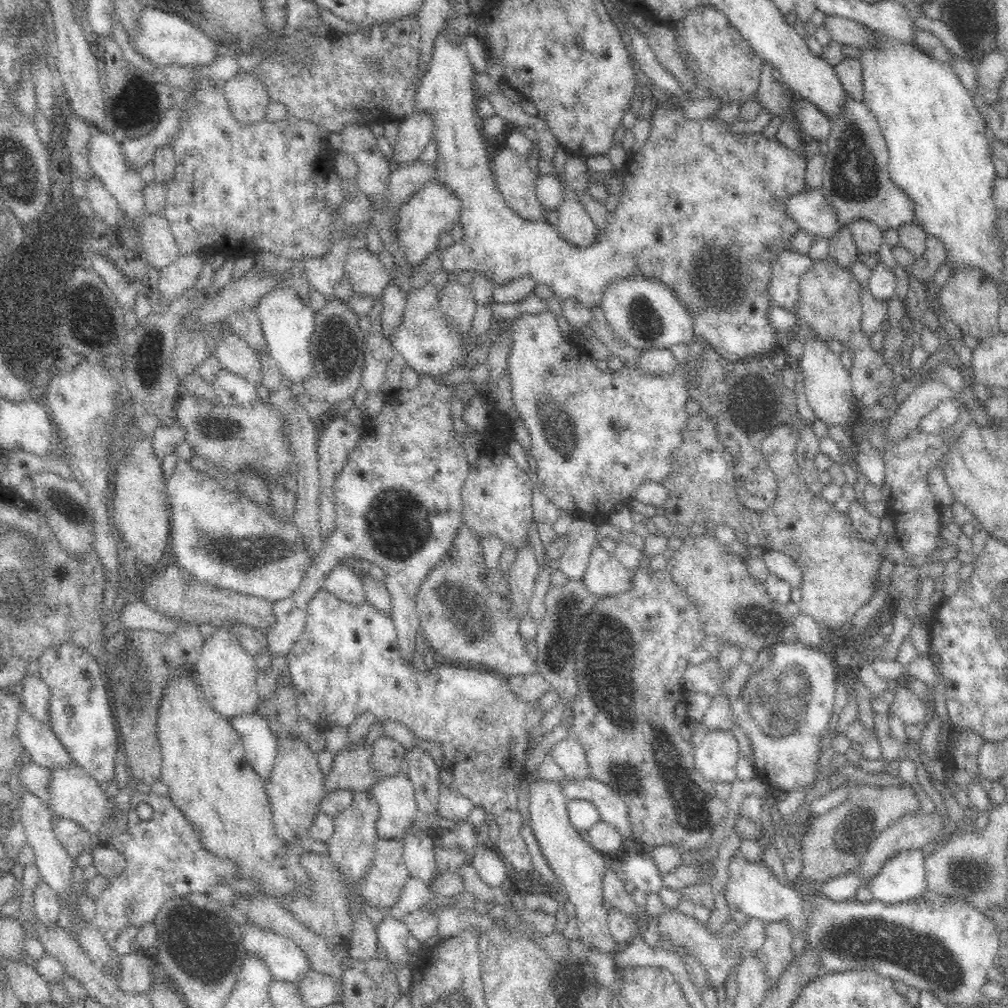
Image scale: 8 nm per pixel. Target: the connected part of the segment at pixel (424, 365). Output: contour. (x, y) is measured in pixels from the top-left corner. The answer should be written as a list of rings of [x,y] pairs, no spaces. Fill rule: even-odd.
[[[424,285],[420,290],[407,293],[407,301],[405,304],[404,316],[398,328],[390,334],[389,340],[394,352],[397,352],[406,360],[409,368],[414,369],[420,376],[421,375],[434,375],[447,374],[455,368],[459,362],[464,360],[467,351],[462,351],[462,339],[458,337],[458,331],[454,329],[451,333],[448,331],[448,323],[444,317],[440,317],[440,313],[436,311],[436,300],[438,300],[438,292],[433,285]]]

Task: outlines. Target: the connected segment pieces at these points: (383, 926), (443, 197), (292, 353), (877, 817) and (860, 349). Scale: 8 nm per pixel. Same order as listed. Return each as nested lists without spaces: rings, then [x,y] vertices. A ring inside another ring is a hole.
[[[385,918],[377,927],[378,945],[386,952],[387,960],[396,966],[409,963],[406,948],[408,930],[403,922]]]
[[[432,180],[426,182],[422,188],[418,188],[406,202],[402,203],[402,206],[396,209],[396,212],[395,220],[390,225],[390,235],[398,243],[404,261],[412,268],[416,268],[430,255],[437,255],[440,251],[438,247],[440,234],[458,224],[461,209],[458,197],[446,186]]]
[[[276,288],[265,294],[254,307],[266,340],[268,354],[276,361],[287,382],[302,382],[312,374],[310,336],[314,332],[314,310],[301,297],[297,288]]]
[[[868,784],[849,785],[849,797],[841,805],[834,807],[818,816],[809,826],[806,836],[802,836],[803,845],[801,855],[803,858],[804,870],[799,879],[822,883],[839,875],[848,875],[860,862],[865,850],[868,848],[870,841],[883,830],[889,829],[890,826],[900,821],[906,815],[913,815],[920,811],[920,802],[910,786],[906,787],[870,787]]]
[[[827,256],[824,259],[812,263],[799,282],[799,294],[794,308],[794,314],[798,317],[799,326],[810,327],[811,334],[826,342],[836,340],[842,345],[842,350],[847,350],[852,354],[853,367],[851,368],[851,395],[859,405],[875,406],[879,399],[890,393],[893,387],[892,381],[897,377],[895,366],[886,362],[882,352],[877,352],[870,345],[870,337],[861,330],[862,307],[860,303],[860,284],[853,277],[853,274],[847,267],[840,266],[832,257]]]

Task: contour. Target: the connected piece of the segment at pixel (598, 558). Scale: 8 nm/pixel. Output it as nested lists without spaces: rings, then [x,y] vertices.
[[[596,544],[580,581],[596,598],[618,594],[630,588],[632,571],[624,568],[613,553]]]

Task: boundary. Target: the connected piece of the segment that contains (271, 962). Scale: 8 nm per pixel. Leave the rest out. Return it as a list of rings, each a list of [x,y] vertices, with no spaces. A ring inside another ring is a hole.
[[[253,923],[239,924],[246,957],[260,958],[272,981],[294,983],[308,971],[308,960],[296,944]]]

